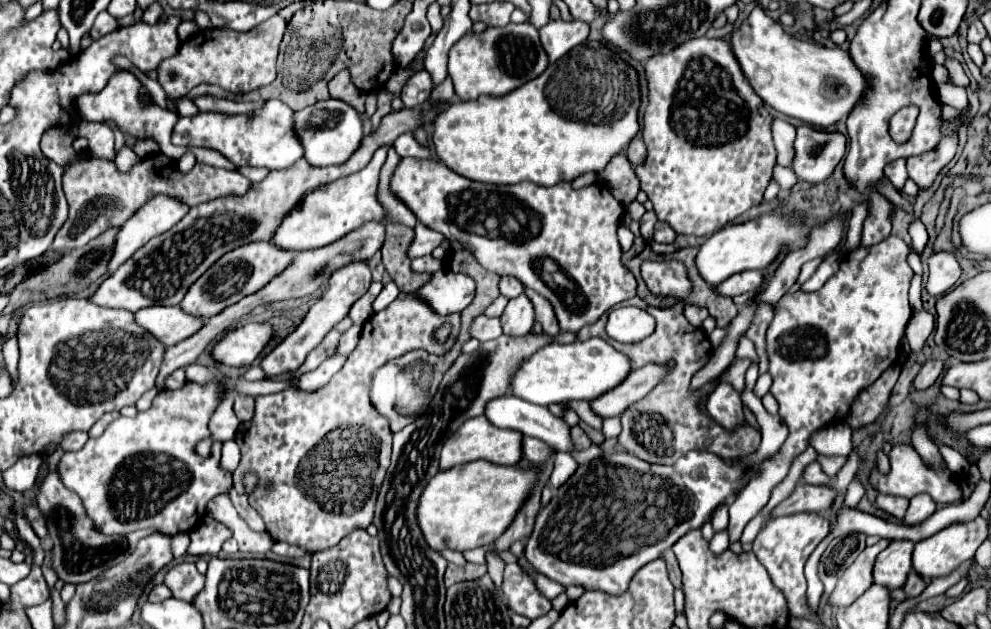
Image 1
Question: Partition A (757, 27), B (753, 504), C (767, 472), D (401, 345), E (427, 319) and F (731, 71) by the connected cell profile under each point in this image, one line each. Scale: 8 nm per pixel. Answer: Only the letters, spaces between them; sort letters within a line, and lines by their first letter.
A
B C
D E
F

